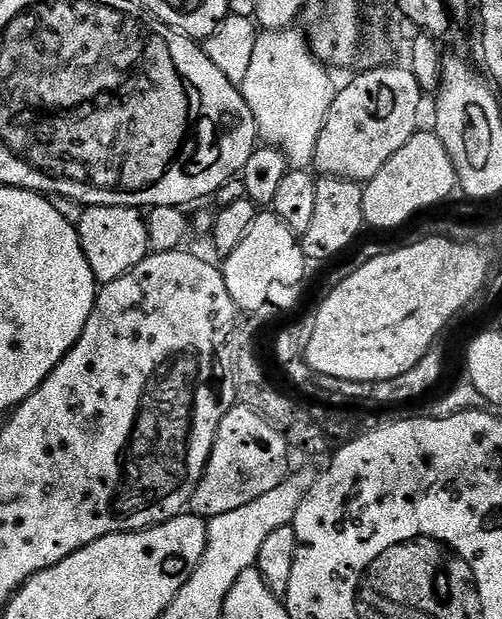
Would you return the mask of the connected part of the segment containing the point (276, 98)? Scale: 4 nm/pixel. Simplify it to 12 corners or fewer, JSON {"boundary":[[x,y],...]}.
{"boundary":[[302,31],[258,35],[239,87],[258,139],[313,165],[339,91]]}

